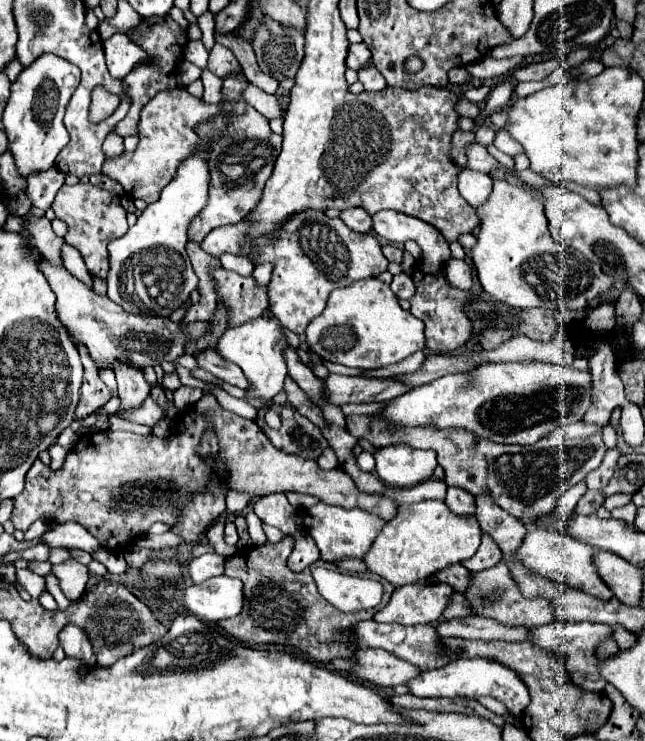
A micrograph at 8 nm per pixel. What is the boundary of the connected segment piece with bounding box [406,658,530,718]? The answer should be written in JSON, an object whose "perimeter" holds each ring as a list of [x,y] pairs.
{"perimeter":[[[472,658],[472,660],[452,660],[442,668],[434,668],[434,670],[420,670],[418,676],[414,676],[410,682],[406,682],[408,692],[420,698],[454,698],[454,696],[462,696],[462,698],[480,698],[480,696],[492,696],[496,700],[500,700],[512,716],[522,716],[524,708],[530,702],[530,694],[528,688],[524,686],[524,682],[520,682],[520,678],[516,678],[516,674],[512,674],[512,670],[508,670],[506,666],[500,666],[498,662],[488,662],[484,658]]]}

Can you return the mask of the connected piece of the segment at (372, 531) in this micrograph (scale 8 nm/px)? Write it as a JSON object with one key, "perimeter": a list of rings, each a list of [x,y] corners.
{"perimeter":[[[320,502],[320,504],[312,506],[310,512],[312,512],[312,518],[308,518],[306,532],[316,540],[316,546],[320,550],[320,558],[328,560],[328,562],[336,562],[338,558],[344,558],[344,556],[362,558],[368,552],[374,538],[378,536],[378,532],[382,530],[382,526],[384,526],[382,518],[378,518],[374,514],[368,514],[360,508],[346,510],[346,508],[328,506],[328,504]]]}

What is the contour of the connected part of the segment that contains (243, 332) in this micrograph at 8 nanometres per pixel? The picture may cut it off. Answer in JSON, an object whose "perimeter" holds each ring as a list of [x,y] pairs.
{"perimeter":[[[256,318],[252,322],[246,322],[244,326],[238,328],[228,328],[216,342],[216,352],[226,360],[234,362],[242,368],[250,388],[246,390],[248,398],[264,400],[270,402],[284,384],[284,378],[288,376],[286,364],[282,358],[282,348],[288,344],[282,340],[282,326],[276,320],[266,320],[266,318]]]}

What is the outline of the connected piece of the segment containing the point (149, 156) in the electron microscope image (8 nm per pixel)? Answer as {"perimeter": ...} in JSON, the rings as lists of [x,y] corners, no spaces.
{"perimeter":[[[186,88],[158,92],[142,108],[138,148],[134,152],[124,152],[116,160],[106,160],[102,172],[120,182],[132,198],[140,198],[146,204],[152,204],[160,196],[162,188],[172,180],[176,166],[192,152],[192,146],[196,146],[196,122],[208,118],[208,114],[216,114],[216,110],[220,110],[220,104],[204,104]]]}

